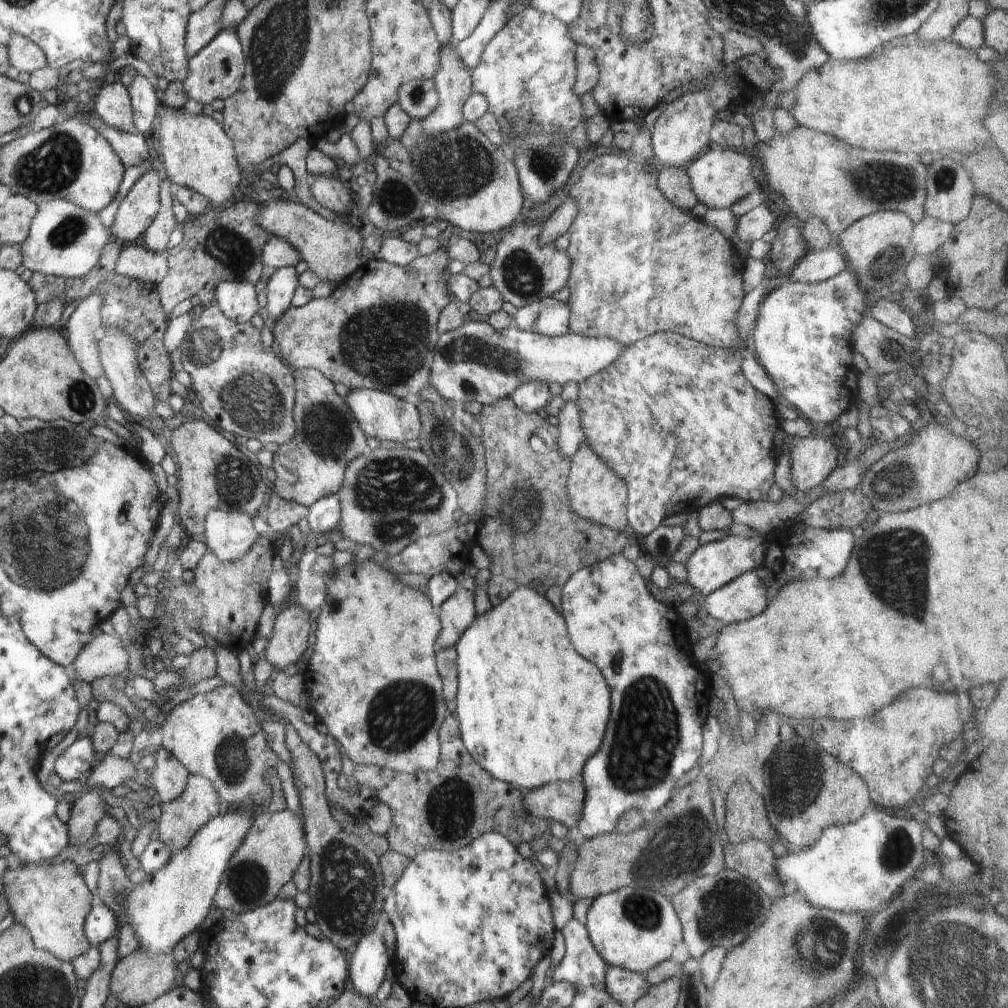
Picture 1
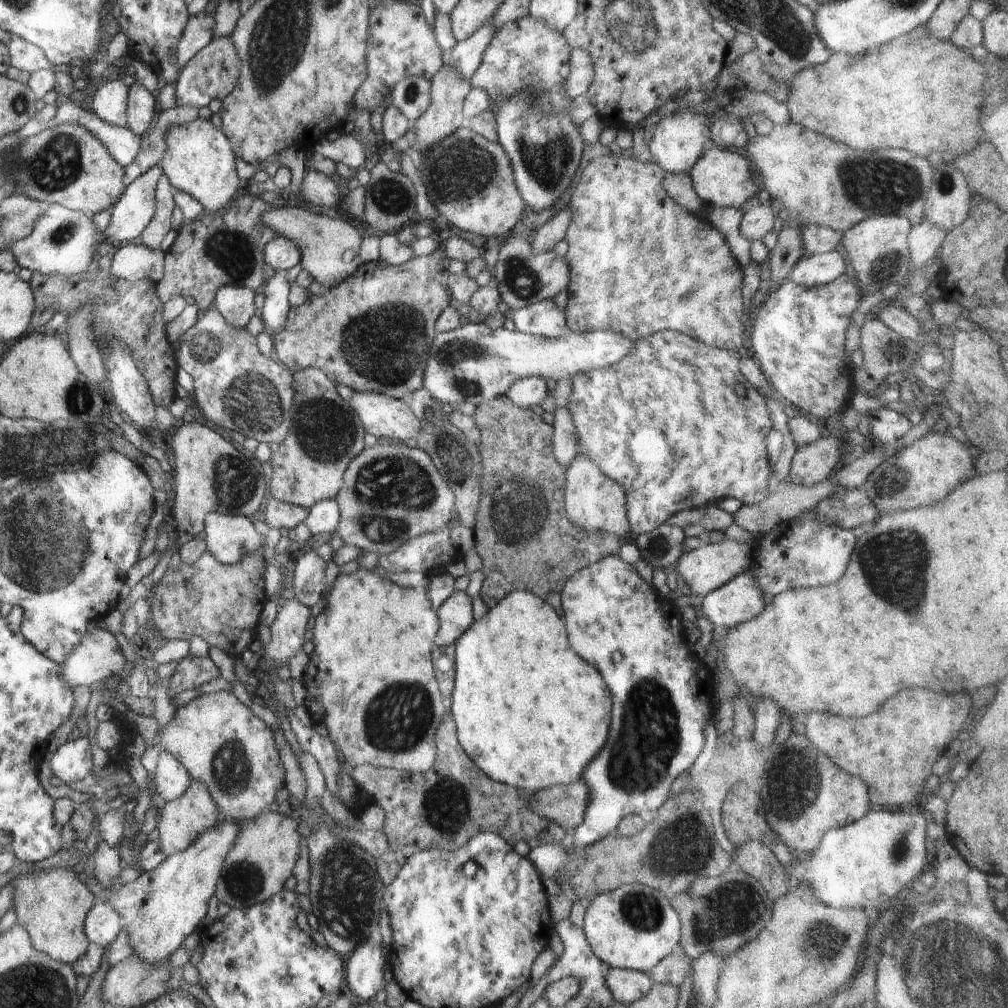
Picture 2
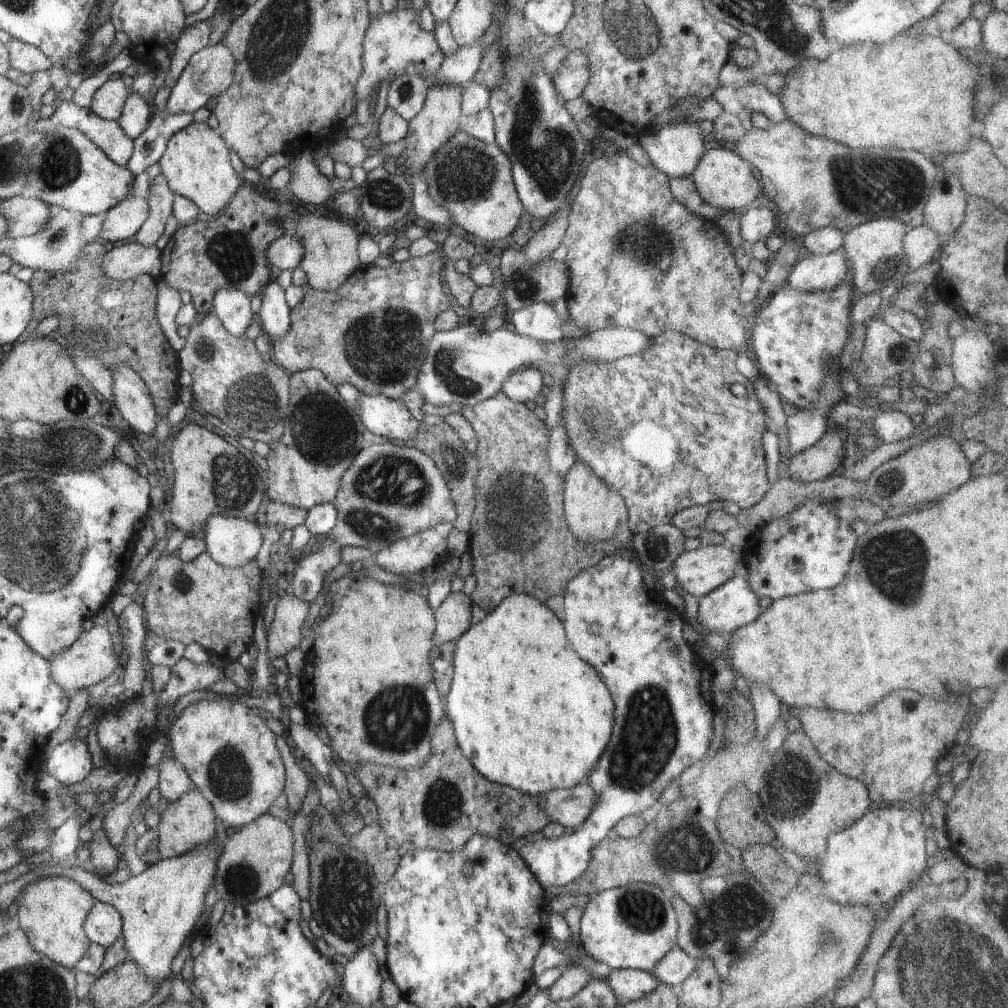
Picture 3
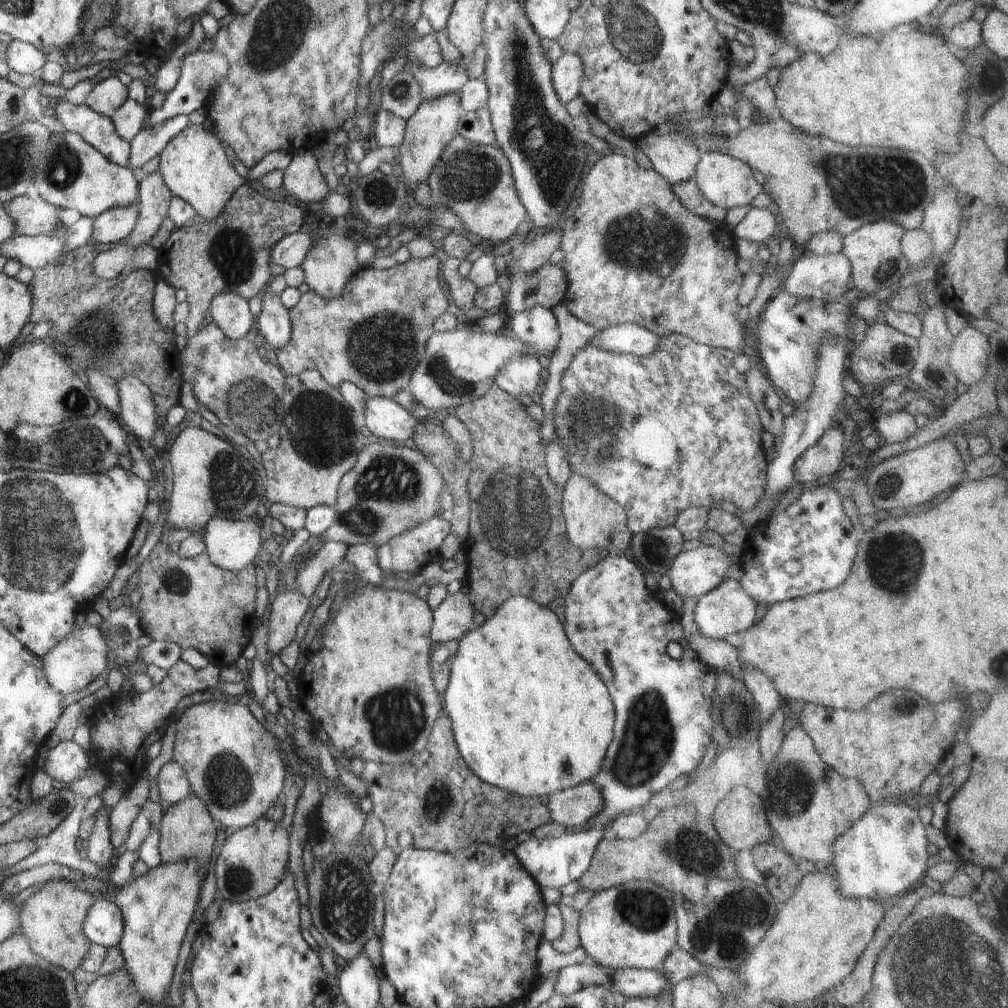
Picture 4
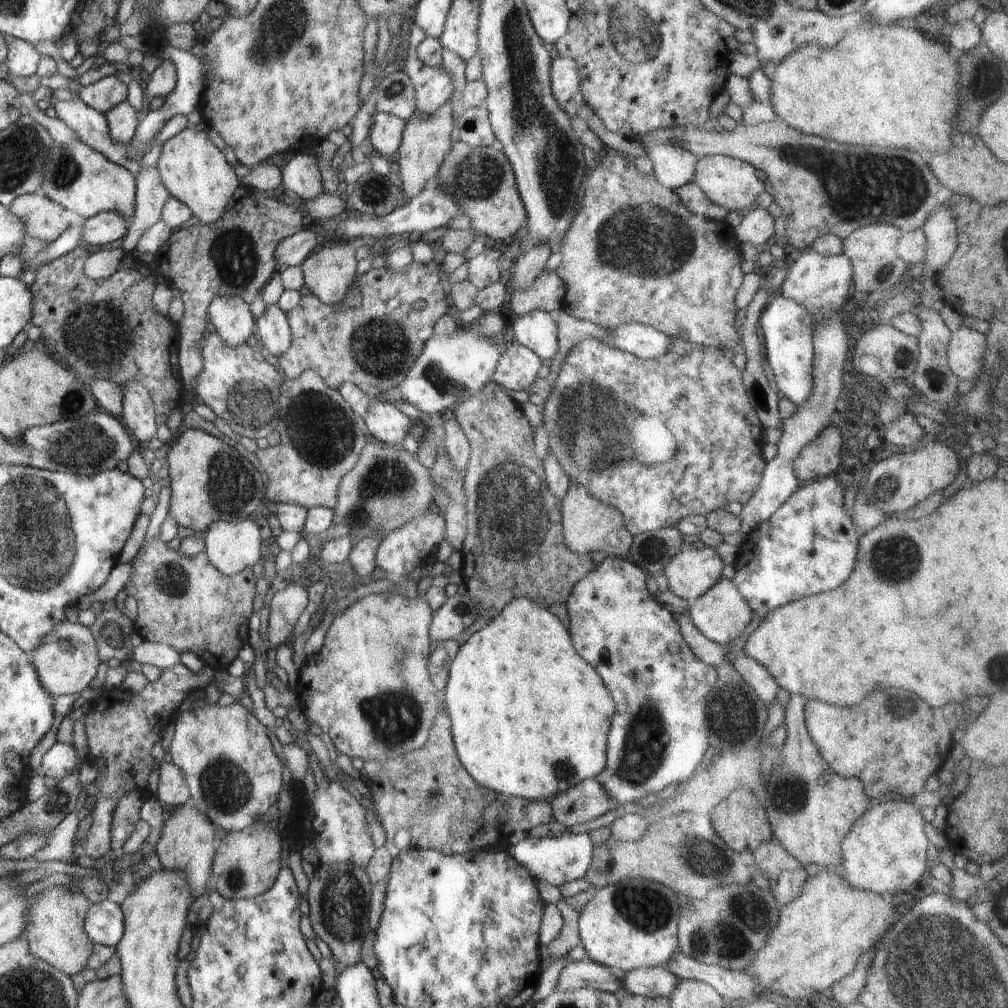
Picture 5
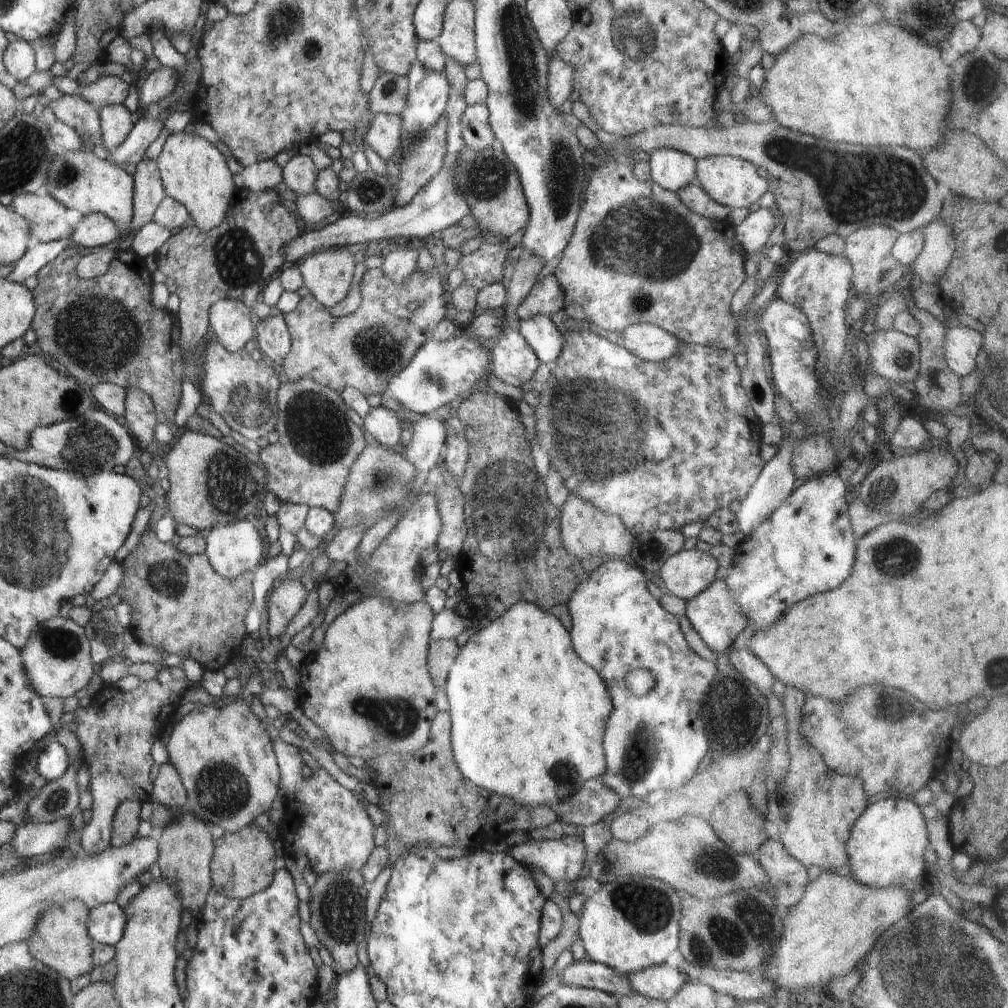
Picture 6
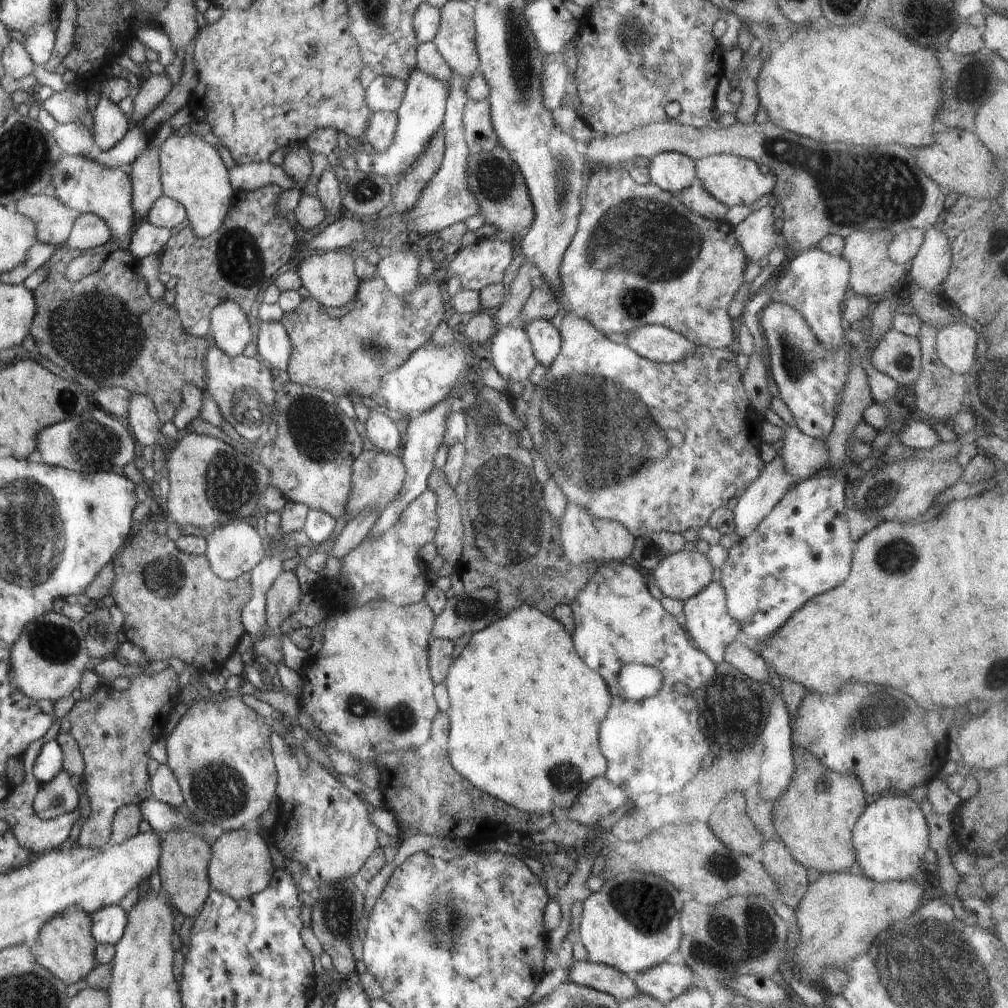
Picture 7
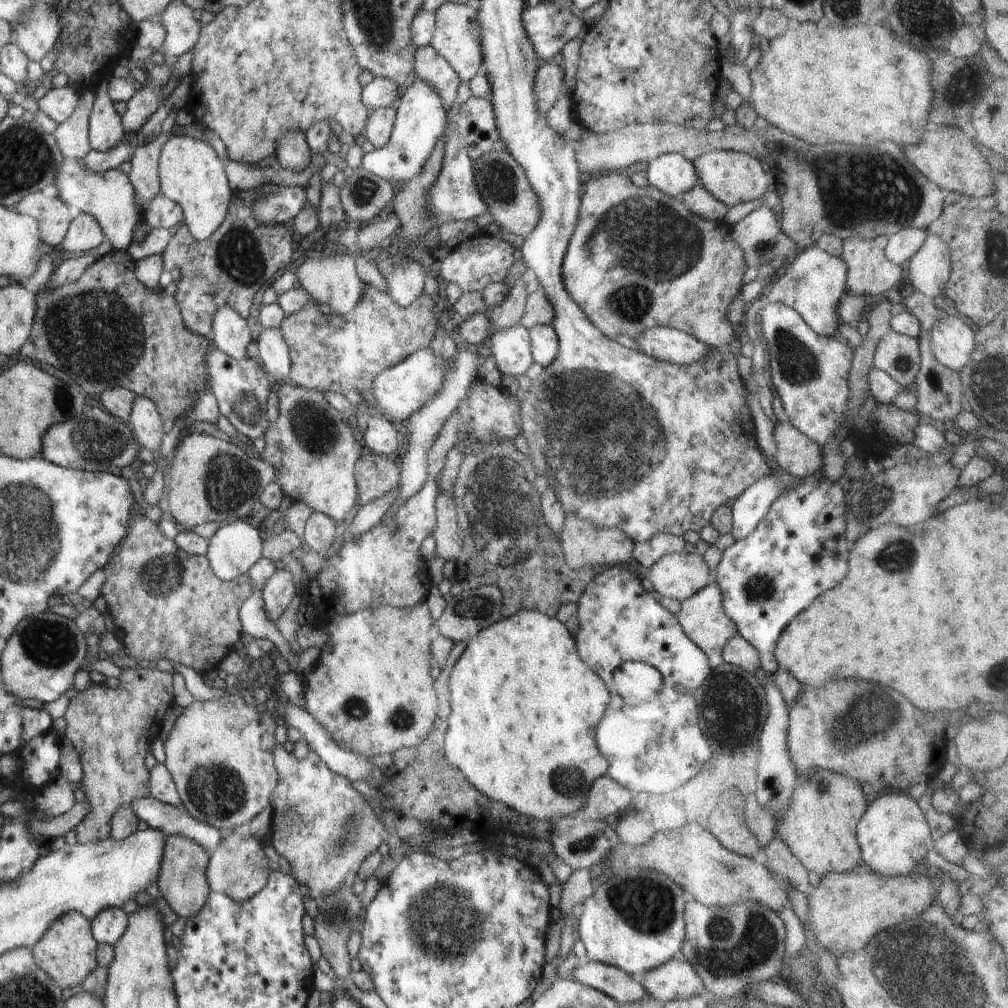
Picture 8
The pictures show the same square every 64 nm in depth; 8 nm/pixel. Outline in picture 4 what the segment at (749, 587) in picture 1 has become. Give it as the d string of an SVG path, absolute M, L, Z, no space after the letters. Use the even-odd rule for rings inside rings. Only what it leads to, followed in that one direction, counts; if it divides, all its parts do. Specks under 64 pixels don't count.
M726 578L716 588L698 599L694 609L694 620L699 631L706 637L725 640L728 634L740 634L754 626L757 622L756 606L756 600L744 592L738 580Z

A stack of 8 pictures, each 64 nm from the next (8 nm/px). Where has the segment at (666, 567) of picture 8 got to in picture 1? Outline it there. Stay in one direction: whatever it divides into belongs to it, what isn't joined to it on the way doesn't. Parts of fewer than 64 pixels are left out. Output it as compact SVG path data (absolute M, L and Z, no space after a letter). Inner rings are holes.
M727 534L716 542L700 545L688 558L685 563L686 572L688 572L687 581L690 582L695 591L701 592L704 598L707 594L728 584L741 574L746 574L746 572L754 571L760 567L764 562L764 556L766 556L766 549L767 543L764 535L742 537Z

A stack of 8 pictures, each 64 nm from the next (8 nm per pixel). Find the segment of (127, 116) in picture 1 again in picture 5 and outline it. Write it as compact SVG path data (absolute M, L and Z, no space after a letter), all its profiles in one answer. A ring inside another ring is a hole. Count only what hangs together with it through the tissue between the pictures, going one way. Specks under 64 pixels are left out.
M106 76L96 83L84 86L77 80L71 79L68 88L78 96L78 98L102 114L110 112L114 106L126 101L128 87L118 80L116 76Z

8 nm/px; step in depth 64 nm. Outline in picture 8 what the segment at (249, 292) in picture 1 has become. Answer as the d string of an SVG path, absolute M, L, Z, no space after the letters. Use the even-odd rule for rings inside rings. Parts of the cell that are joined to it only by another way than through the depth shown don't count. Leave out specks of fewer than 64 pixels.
M232 306L218 308L212 316L212 333L209 337L212 347L236 360L248 357L246 350L252 340L250 325L251 322L242 318Z

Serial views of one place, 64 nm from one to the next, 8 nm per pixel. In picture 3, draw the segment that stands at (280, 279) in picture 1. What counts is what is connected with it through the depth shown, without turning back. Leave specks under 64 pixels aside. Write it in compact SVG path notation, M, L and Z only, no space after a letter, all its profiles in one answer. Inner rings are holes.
M273 277L262 291L258 316L262 332L266 332L271 341L280 340L286 336L291 325L290 308L286 304L285 289Z

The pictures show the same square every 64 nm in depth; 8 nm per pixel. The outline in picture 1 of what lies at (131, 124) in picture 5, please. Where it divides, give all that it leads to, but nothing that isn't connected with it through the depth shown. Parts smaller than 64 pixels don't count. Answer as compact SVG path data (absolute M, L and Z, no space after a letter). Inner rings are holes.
M137 74L127 89L132 102L132 120L136 131L146 136L154 131L158 110L161 107L157 90L142 74Z

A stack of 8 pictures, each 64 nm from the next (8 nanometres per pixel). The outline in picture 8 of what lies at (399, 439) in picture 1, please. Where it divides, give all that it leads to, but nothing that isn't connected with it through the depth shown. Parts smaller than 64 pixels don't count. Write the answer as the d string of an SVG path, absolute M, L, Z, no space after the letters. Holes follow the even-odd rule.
M374 413L367 422L367 428L361 437L365 450L384 456L392 454L398 447L396 440L398 432L392 425L392 421L380 413Z

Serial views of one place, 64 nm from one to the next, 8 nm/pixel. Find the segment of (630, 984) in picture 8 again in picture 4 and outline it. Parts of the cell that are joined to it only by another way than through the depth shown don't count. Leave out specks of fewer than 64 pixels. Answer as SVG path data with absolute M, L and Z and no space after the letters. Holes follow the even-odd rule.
M597 963L575 964L558 970L554 992L568 996L577 990L596 985L611 988L611 977L604 974Z

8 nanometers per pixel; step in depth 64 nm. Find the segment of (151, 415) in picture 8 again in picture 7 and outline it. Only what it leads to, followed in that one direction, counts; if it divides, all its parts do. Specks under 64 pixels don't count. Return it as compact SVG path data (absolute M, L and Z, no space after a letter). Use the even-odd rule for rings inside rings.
M133 394L129 401L126 421L142 447L154 447L163 441L157 408L145 395Z

